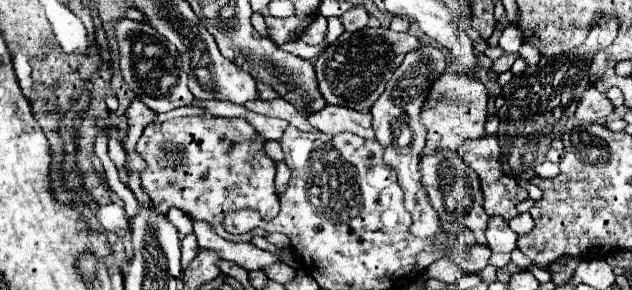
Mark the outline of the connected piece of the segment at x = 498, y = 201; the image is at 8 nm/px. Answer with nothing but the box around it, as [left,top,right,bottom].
[459,136,529,220]

